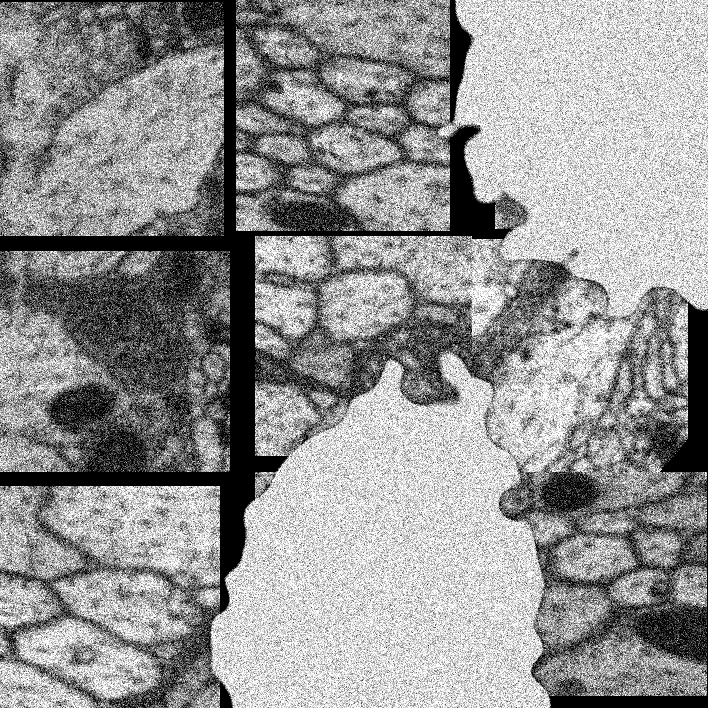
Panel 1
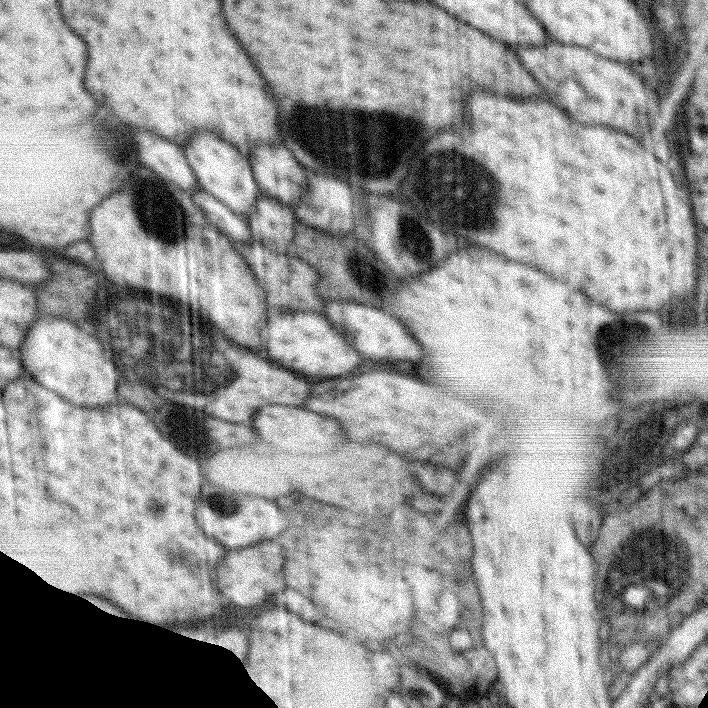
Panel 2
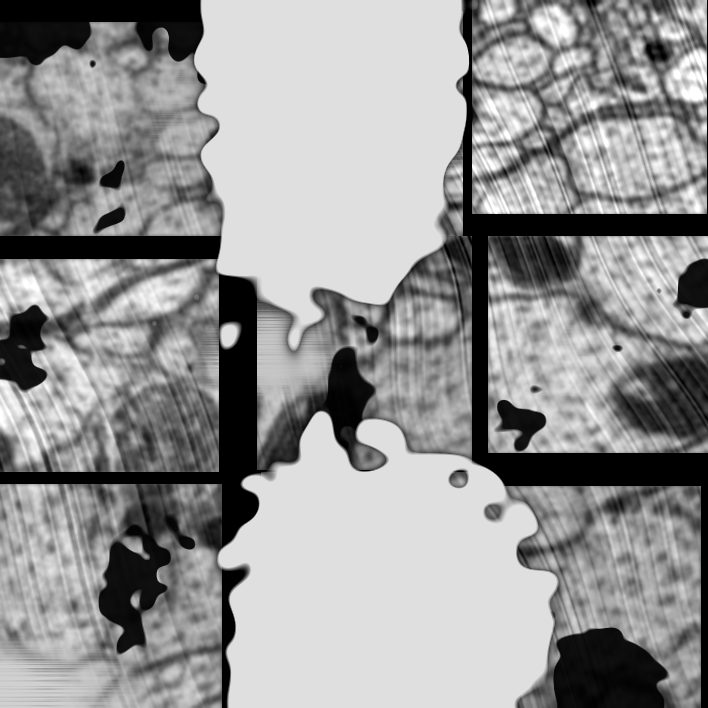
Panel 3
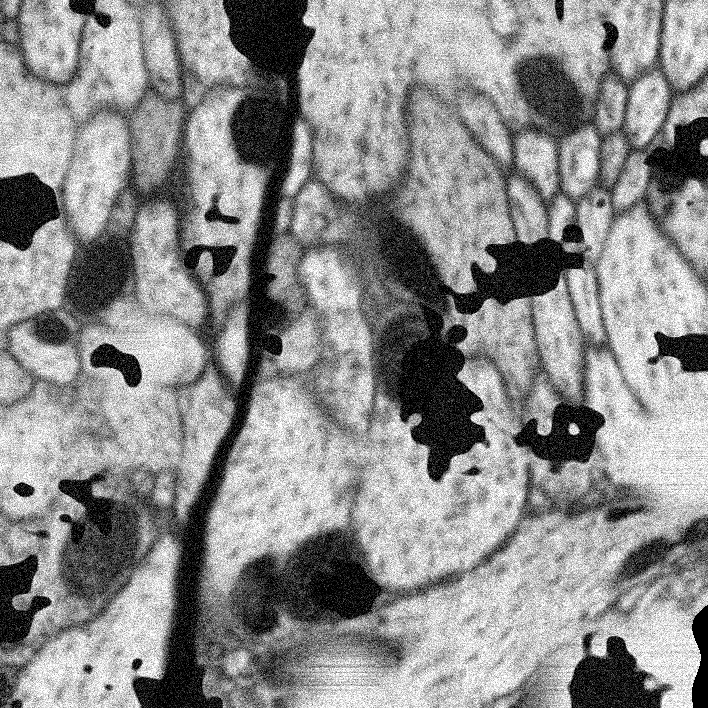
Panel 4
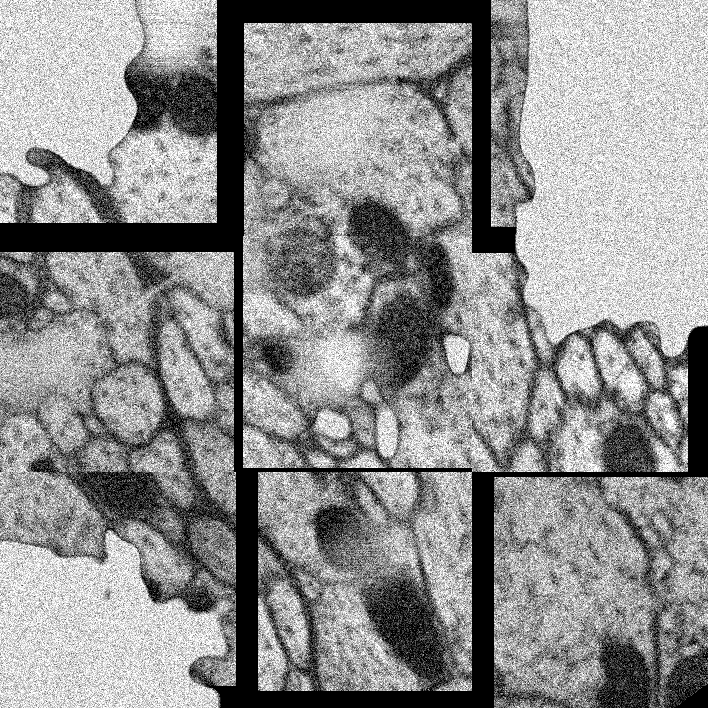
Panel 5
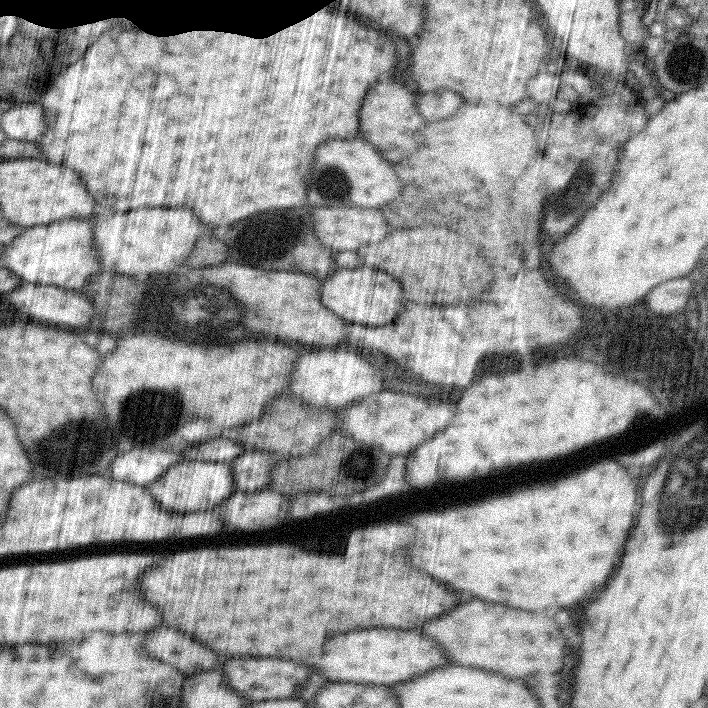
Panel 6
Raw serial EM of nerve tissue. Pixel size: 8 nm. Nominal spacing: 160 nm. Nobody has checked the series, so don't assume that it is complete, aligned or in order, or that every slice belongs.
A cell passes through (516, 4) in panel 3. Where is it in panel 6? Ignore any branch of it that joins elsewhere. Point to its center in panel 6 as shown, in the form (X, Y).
(24, 122)

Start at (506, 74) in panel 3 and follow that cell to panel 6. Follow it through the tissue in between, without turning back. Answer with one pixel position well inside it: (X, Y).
(29, 193)

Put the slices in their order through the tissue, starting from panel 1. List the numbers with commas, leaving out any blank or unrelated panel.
1, 2, 6, 4, 5, 3

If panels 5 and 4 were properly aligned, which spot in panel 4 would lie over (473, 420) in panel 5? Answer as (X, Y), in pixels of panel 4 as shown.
(421, 173)

